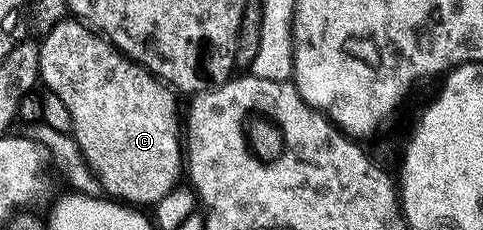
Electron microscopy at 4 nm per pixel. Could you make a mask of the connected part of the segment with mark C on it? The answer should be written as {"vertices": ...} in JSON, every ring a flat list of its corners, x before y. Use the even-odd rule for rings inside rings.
{"vertices":[[66,18,61,24,55,26,54,29,44,36,40,47,40,77,43,85,47,84,49,91,60,98,60,102,64,102,71,114,72,139,76,145,77,151,82,151,82,156,86,159,88,167,94,171,96,179,102,183,102,188,107,197,113,198,115,201,121,202,127,206,146,206,142,204,158,204,165,196,170,196,174,192,174,187,178,184,178,179,184,176,184,138,182,142,182,108,178,105,180,99,179,93,171,88,169,84,153,76,150,71,143,68,140,64,135,64,133,60,129,60,127,56,122,55,105,36,94,31,93,28,82,23,77,18]]}

